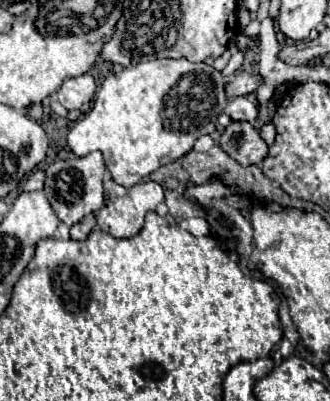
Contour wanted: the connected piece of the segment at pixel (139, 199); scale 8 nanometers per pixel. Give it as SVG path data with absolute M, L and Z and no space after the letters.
M105 179L103 185L105 185L105 203L95 213L95 217L97 217L99 227L103 231L107 231L109 235L113 235L113 237L133 237L133 235L137 235L141 231L141 227L143 227L145 215L149 211L155 211L155 207L165 199L163 187L159 183L155 183L155 181L141 181L131 189L125 189L125 187L117 185L111 179Z

